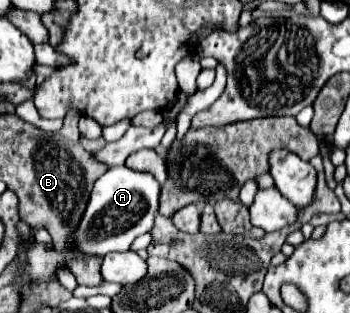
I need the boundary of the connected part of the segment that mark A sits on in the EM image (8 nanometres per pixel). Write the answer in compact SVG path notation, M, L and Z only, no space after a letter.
M125 165L111 167L95 181L89 205L75 233L75 247L81 255L105 255L109 251L129 251L135 237L151 231L155 213L159 209L161 185L147 173L133 171Z

